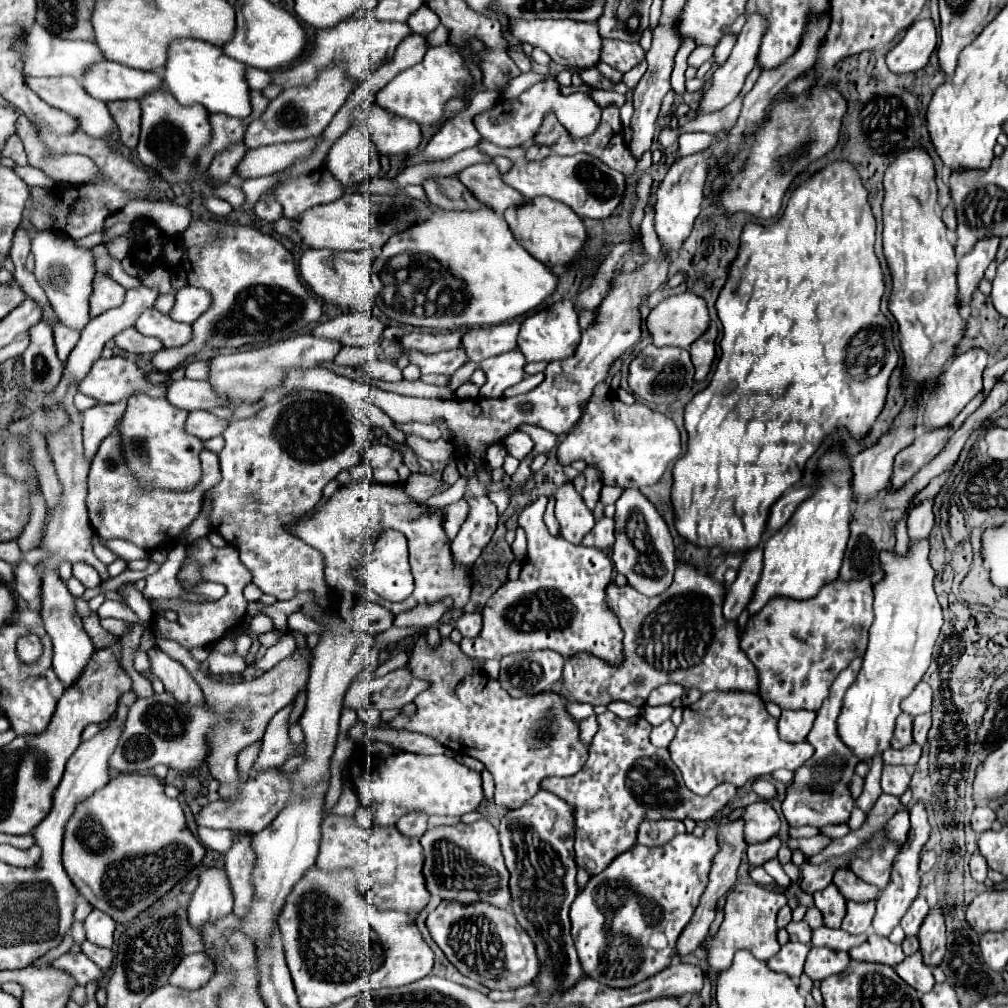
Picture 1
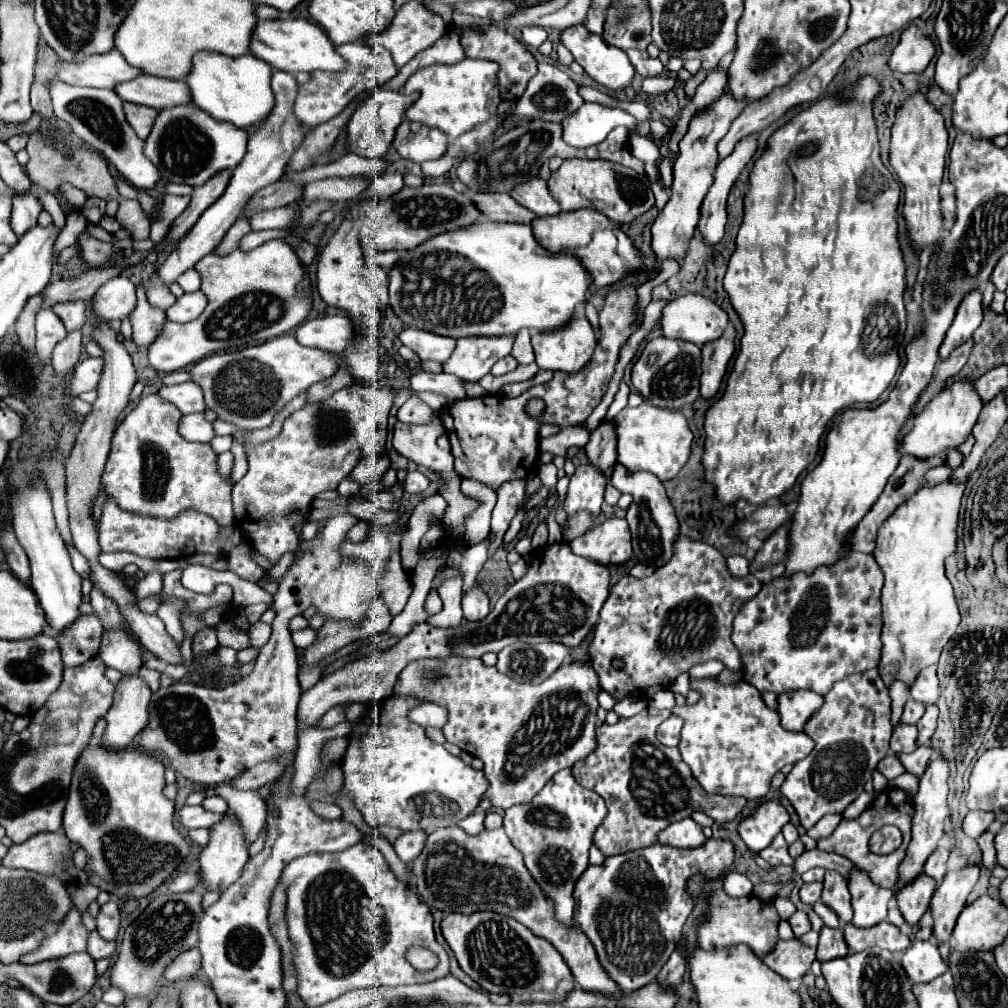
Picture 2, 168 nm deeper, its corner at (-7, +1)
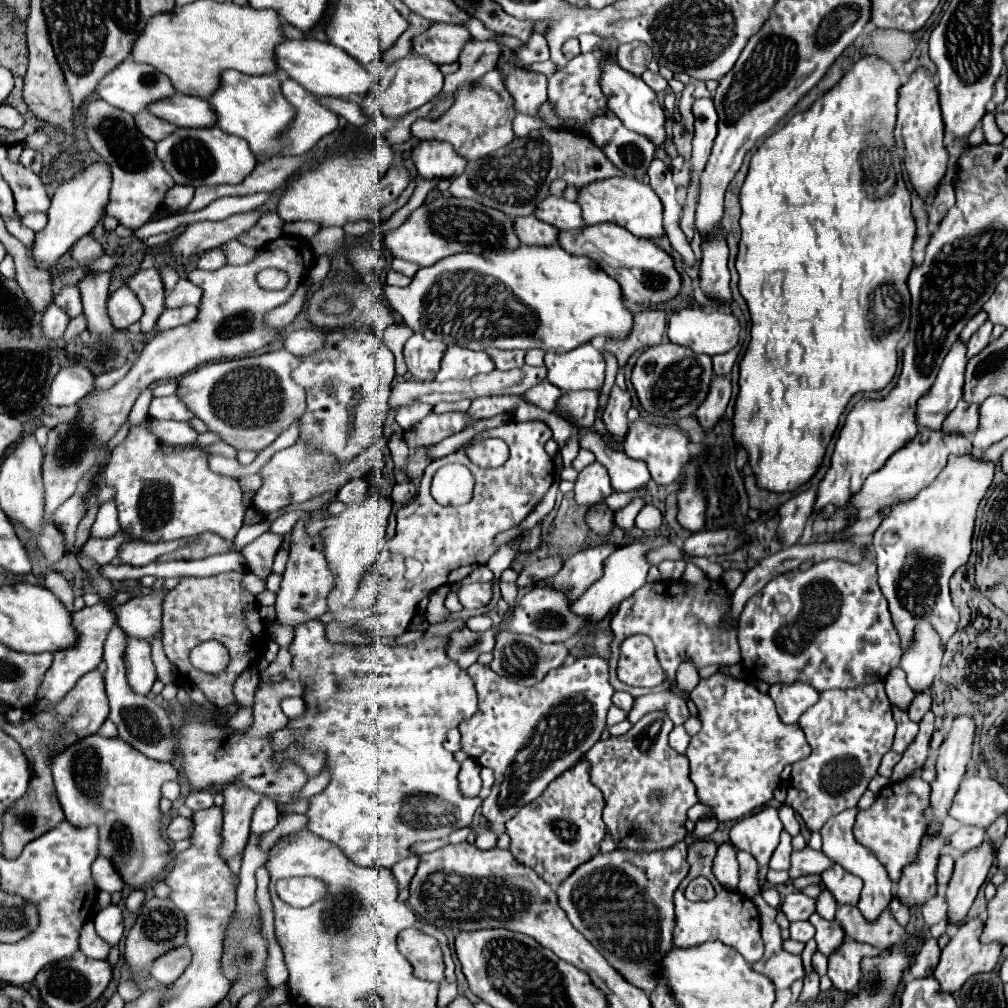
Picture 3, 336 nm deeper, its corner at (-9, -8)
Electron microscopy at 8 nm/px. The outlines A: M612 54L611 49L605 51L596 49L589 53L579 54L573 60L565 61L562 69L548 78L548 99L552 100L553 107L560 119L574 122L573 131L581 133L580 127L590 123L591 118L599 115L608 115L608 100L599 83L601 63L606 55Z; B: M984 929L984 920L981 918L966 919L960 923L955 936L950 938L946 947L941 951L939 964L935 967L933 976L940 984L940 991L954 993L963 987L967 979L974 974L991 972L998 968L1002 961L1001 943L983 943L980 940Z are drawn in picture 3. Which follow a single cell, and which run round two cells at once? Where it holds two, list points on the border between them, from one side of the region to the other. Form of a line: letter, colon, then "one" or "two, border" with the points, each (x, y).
A: one
B: one

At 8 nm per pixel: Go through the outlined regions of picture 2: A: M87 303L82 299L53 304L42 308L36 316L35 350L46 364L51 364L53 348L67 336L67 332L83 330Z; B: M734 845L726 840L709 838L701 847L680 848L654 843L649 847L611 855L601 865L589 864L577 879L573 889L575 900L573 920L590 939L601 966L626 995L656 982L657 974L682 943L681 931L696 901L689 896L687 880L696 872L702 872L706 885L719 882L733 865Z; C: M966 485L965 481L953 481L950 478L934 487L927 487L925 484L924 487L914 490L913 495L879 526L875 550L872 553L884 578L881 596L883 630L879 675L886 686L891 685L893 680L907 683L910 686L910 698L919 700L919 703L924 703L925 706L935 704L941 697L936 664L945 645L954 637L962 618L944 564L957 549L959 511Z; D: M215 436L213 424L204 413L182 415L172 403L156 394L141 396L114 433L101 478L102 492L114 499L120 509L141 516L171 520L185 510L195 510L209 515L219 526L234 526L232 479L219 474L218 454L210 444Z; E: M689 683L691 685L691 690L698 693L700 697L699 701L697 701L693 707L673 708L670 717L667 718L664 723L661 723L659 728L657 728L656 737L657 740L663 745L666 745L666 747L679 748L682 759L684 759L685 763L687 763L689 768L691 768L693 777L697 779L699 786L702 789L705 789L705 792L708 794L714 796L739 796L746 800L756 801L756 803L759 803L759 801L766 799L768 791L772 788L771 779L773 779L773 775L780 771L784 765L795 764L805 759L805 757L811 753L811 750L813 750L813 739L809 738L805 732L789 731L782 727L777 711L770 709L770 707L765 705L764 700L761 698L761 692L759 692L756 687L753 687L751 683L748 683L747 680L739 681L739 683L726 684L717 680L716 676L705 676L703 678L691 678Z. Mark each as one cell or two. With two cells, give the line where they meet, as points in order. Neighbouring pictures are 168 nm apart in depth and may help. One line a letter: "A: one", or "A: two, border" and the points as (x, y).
A: two, border (52, 307), (52, 310), (60, 318), (60, 321), (68, 331)
B: one
C: two, border (935, 664), (930, 663), (922, 667), (917, 672), (911, 686)
D: two, border (182, 415), (177, 424), (178, 432), (187, 440), (209, 443)
E: two, border (672, 714), (676, 713), (683, 720), (678, 747)

